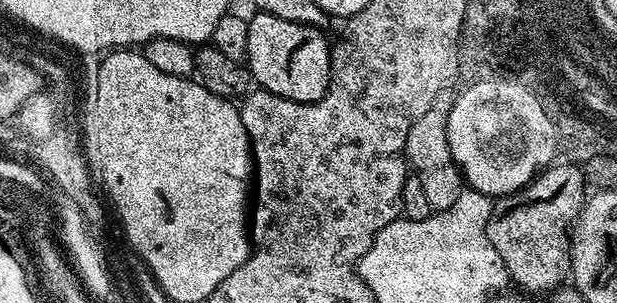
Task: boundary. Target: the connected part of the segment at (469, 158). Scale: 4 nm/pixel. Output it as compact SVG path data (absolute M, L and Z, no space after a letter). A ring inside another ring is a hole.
M483 83L483 87L458 88L447 130L452 162L462 172L466 184L492 197L518 191L558 158L556 151L551 151L551 123L543 119L539 103L535 103L523 87L515 87L515 83Z

